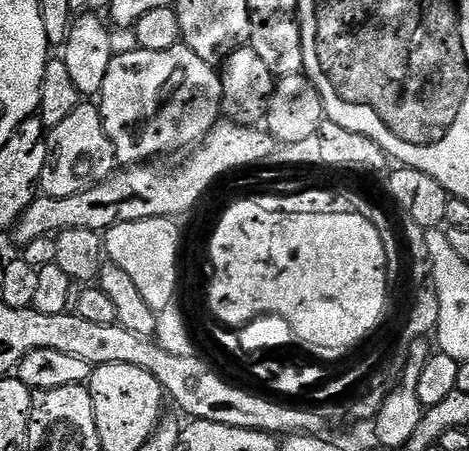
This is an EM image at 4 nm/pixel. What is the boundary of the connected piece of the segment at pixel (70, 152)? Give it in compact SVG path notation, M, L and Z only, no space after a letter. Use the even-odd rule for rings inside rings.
M90 101L79 102L78 108L60 125L49 128L45 136L46 160L40 180L40 191L46 199L71 199L115 174L116 156L112 141L104 133L97 106Z

